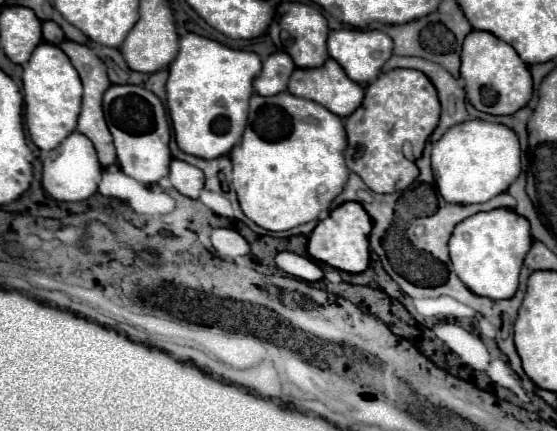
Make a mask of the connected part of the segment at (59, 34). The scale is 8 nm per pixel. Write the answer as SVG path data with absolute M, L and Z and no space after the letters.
M44 22L42 24L42 32L44 32L44 40L58 46L62 40L64 40L64 32L60 30L60 26L56 22Z

